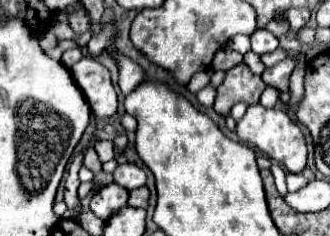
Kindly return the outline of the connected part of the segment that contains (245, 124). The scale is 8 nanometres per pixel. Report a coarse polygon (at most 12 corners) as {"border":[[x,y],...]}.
{"border":[[249,105],[235,133],[289,173],[307,163],[285,111]]}

